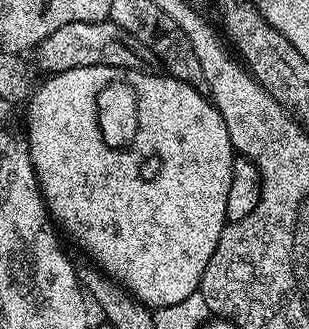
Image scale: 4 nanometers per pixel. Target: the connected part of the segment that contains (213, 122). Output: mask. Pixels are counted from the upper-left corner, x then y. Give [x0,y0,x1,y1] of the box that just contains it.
[23,67,235,309]

